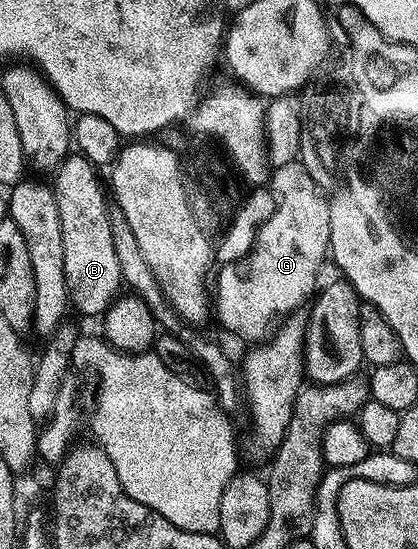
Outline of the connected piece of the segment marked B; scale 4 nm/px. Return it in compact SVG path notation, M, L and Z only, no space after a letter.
M75 151L63 158L54 170L53 188L57 199L57 215L61 215L61 240L65 246L65 283L70 304L87 317L97 318L110 308L123 285L121 266L113 251L113 235L109 231L108 198L103 198L105 185L99 182L96 166Z

